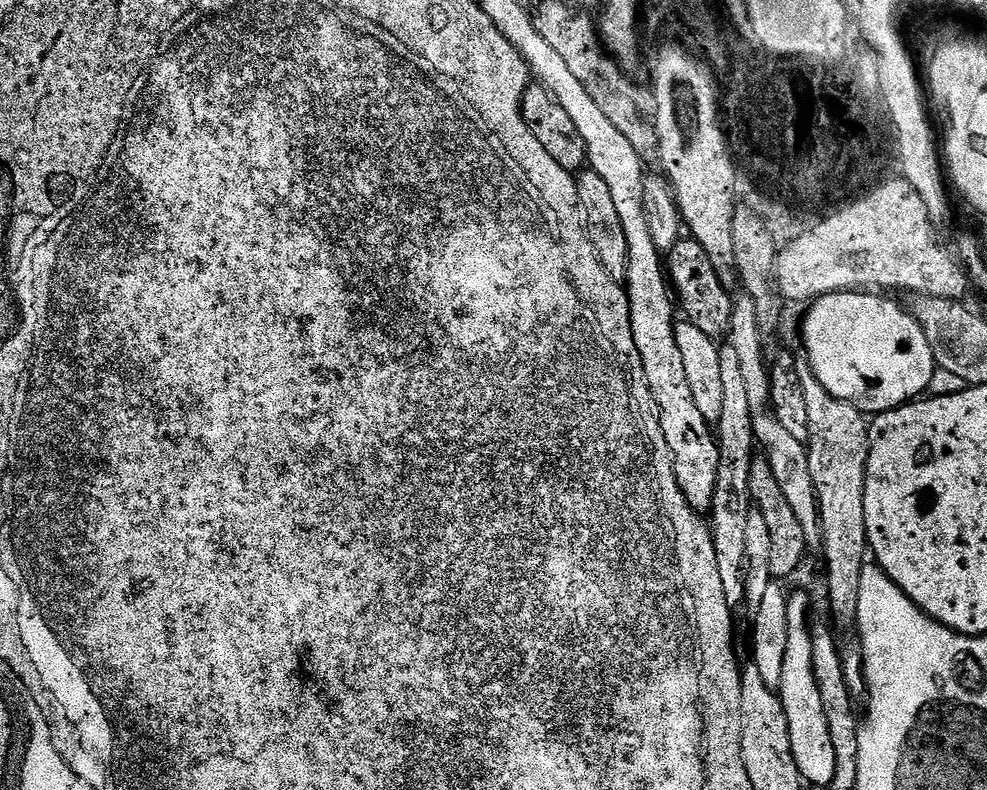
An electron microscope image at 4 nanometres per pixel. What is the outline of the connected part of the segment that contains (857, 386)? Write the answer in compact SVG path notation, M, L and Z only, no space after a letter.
M863 291L854 292L832 292L829 296L822 296L811 301L808 317L804 320L804 348L808 351L806 363L808 367L814 370L814 374L818 378L818 382L822 382L822 386L826 386L826 390L830 390L830 394L839 400L850 402L856 408L865 414L879 414L881 412L889 412L892 408L901 408L903 404L907 404L917 398L923 397L928 392L930 386L930 378L936 373L936 359L930 350L930 342L926 342L926 334L922 330L922 326L907 307L895 304L892 300L883 300L880 294L865 294Z

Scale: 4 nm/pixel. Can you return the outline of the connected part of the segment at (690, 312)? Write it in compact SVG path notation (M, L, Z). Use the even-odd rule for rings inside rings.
M691 238L679 239L673 248L666 252L666 276L678 301L679 311L688 315L685 316L687 323L698 326L698 330L702 330L702 334L707 336L727 337L734 296L724 289L722 282L718 282L714 265L700 243Z

